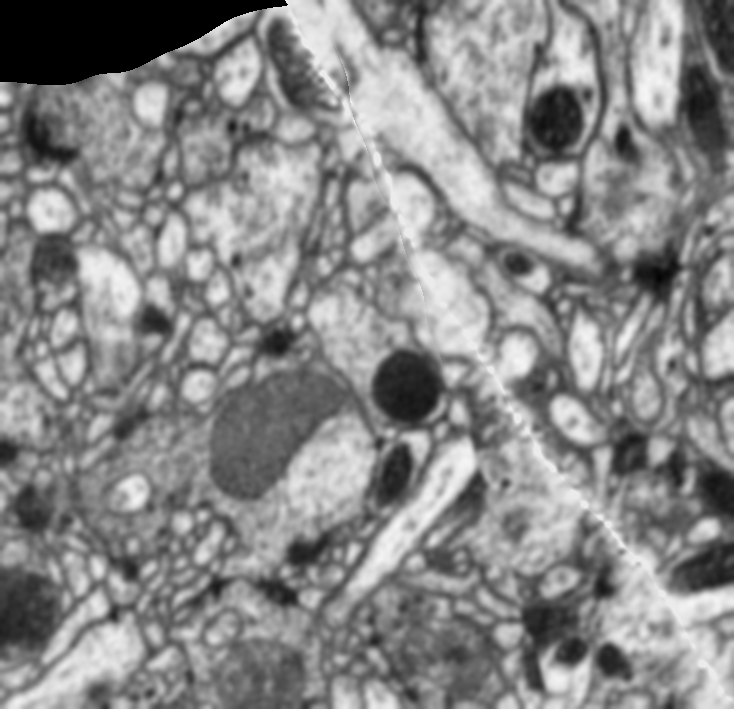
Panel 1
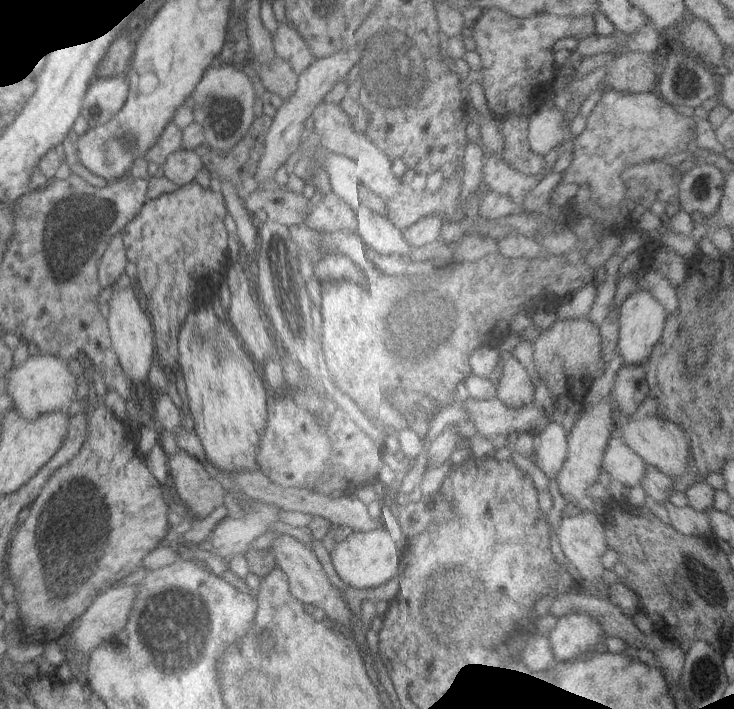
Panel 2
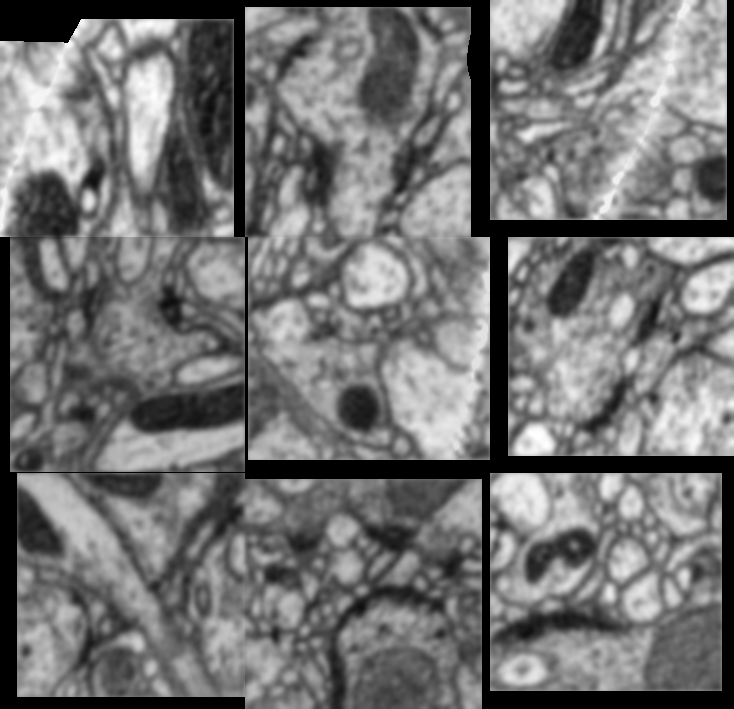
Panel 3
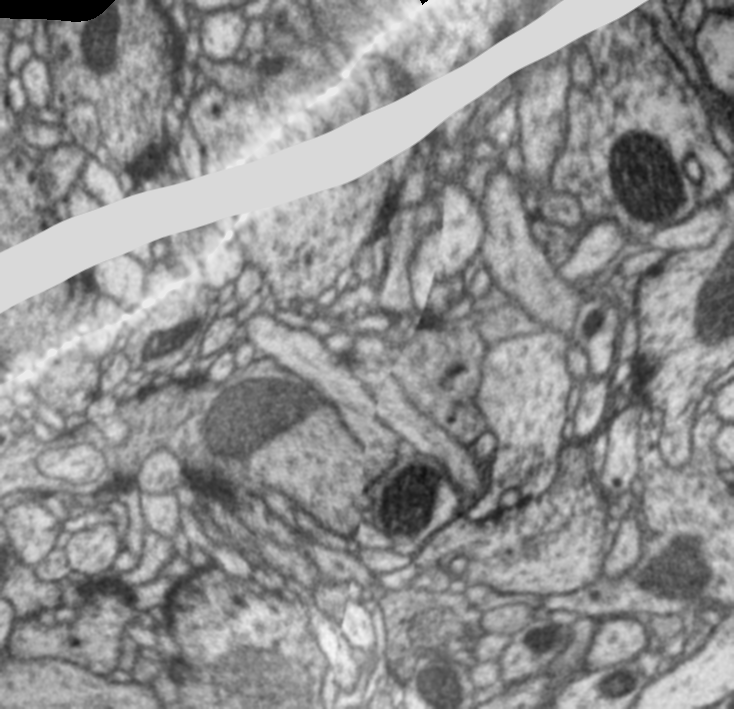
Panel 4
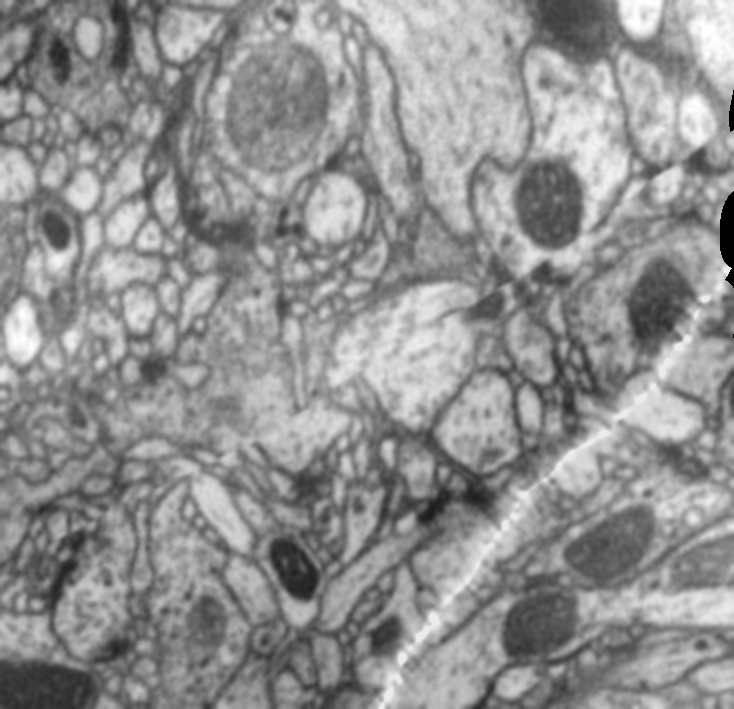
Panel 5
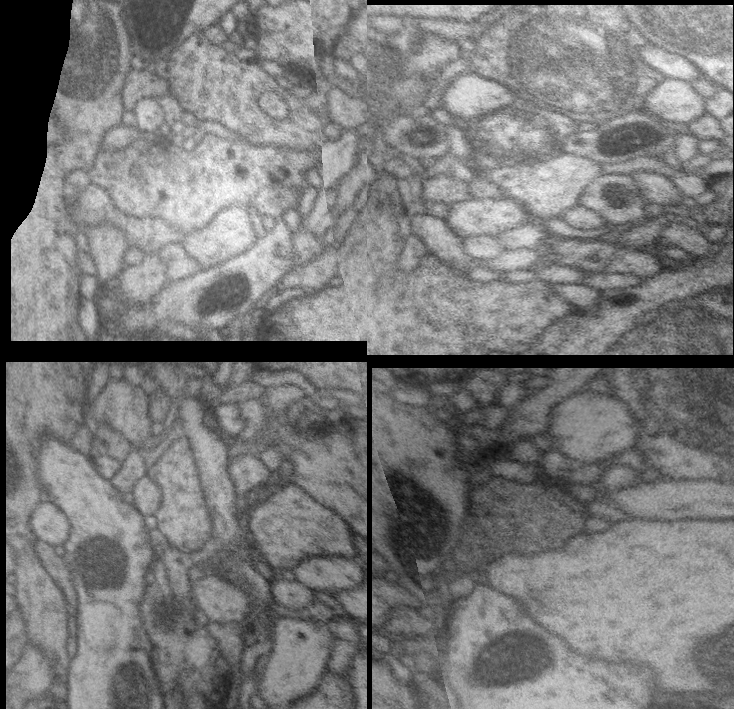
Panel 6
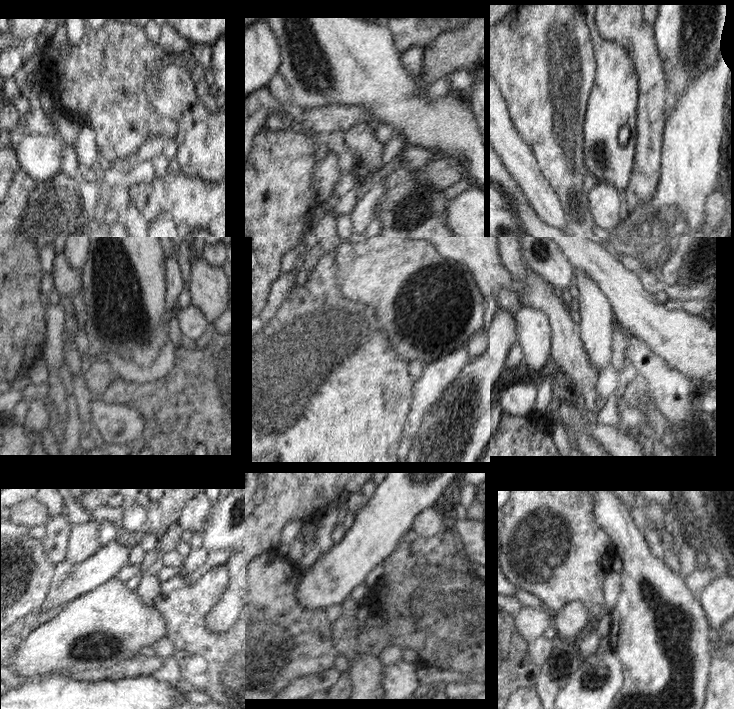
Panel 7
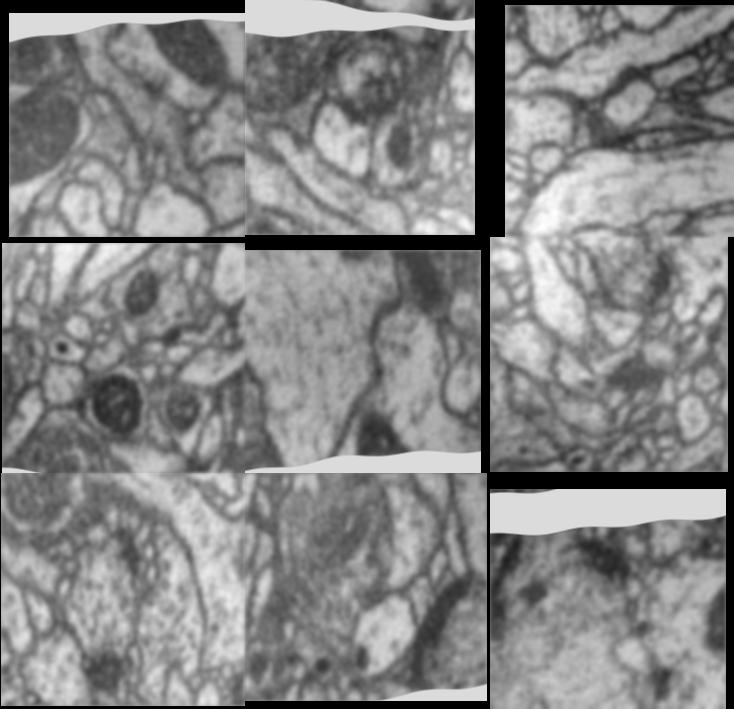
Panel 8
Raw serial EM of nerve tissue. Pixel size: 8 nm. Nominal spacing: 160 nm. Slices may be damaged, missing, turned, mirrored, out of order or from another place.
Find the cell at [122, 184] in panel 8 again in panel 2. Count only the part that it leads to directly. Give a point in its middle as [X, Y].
[200, 492]

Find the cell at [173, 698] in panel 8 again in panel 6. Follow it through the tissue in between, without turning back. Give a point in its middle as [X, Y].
[137, 84]

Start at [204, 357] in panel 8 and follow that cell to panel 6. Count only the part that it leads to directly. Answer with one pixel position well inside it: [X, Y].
[654, 186]

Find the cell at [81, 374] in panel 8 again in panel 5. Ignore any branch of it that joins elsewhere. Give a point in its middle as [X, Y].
[9, 177]

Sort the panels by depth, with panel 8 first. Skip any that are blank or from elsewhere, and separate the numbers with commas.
8, 6, 5, 2, 4, 3, 1, 7

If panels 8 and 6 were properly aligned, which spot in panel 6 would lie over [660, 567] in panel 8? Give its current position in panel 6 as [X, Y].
[454, 421]

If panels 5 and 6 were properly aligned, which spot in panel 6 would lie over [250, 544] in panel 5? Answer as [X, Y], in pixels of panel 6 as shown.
[249, 259]

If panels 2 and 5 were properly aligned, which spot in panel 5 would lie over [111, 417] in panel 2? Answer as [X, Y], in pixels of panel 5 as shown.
[609, 406]

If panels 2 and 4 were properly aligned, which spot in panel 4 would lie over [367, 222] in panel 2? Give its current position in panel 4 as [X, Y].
[288, 530]

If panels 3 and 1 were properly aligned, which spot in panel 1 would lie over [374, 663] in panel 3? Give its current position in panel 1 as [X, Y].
[231, 646]

